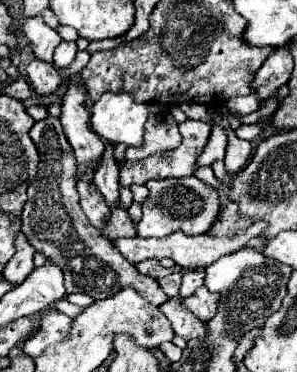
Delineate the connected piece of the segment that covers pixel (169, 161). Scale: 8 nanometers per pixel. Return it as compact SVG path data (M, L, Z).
M185 120L179 124L181 130L181 144L173 152L159 152L159 156L149 156L147 160L139 160L139 164L127 164L127 160L121 166L119 182L125 188L131 188L133 184L147 184L149 180L161 180L161 178L181 178L181 176L191 176L195 170L195 160L201 154L203 146L207 144L211 136L211 124L197 122L197 120Z

